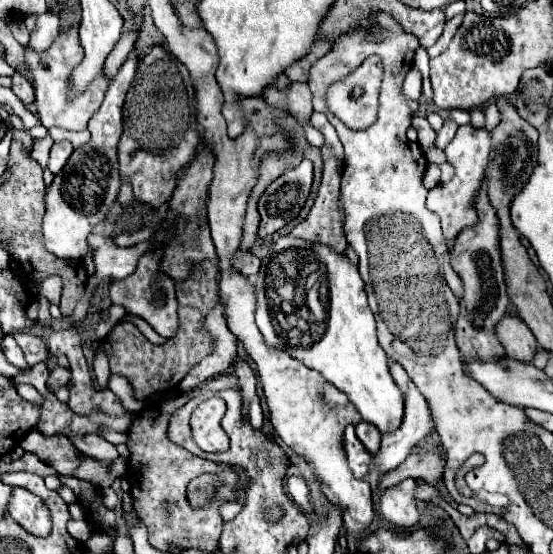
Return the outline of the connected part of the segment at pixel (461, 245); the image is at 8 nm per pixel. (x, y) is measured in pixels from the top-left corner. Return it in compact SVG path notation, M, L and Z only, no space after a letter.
M486 177L484 187L480 187L480 195L476 195L474 201L478 223L472 227L464 227L460 235L454 241L454 253L452 253L452 269L462 277L464 281L464 297L460 299L460 315L456 321L456 343L464 359L500 359L504 355L504 347L496 337L496 325L504 317L510 299L506 295L506 283L504 283L504 271L502 271L502 259L500 259L500 235L498 235L498 219L494 215L492 205L486 197Z

